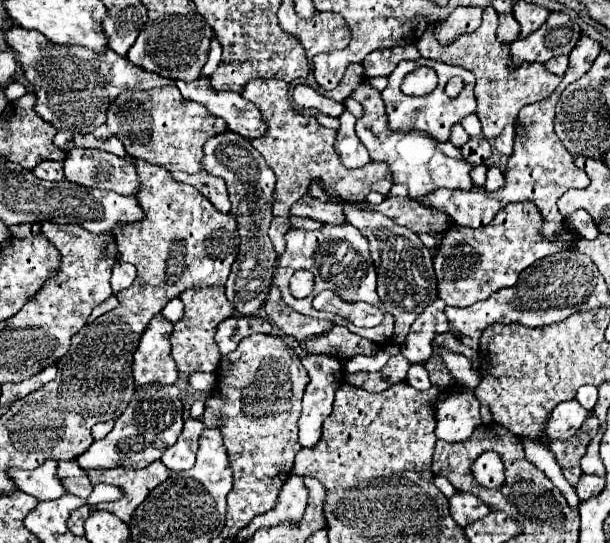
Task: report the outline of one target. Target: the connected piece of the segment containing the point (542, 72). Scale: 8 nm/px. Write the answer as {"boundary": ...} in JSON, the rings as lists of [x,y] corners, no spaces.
{"boundary":[[[488,6],[484,10],[482,24],[478,26],[478,30],[474,30],[470,34],[460,34],[450,44],[440,44],[438,38],[436,38],[436,28],[442,26],[442,24],[444,24],[444,20],[432,22],[426,28],[426,32],[420,36],[420,40],[416,42],[416,48],[420,50],[420,54],[424,58],[434,58],[434,60],[454,64],[454,66],[462,66],[462,68],[468,68],[470,72],[474,72],[474,76],[476,76],[474,92],[476,92],[476,100],[478,100],[476,114],[482,122],[482,134],[486,136],[486,140],[498,138],[500,132],[504,130],[504,126],[516,124],[516,116],[518,116],[522,106],[546,100],[562,80],[560,76],[548,72],[542,64],[524,62],[516,68],[510,68],[510,64],[512,64],[510,44],[500,42],[498,36],[496,36],[498,12],[492,6]]]}

